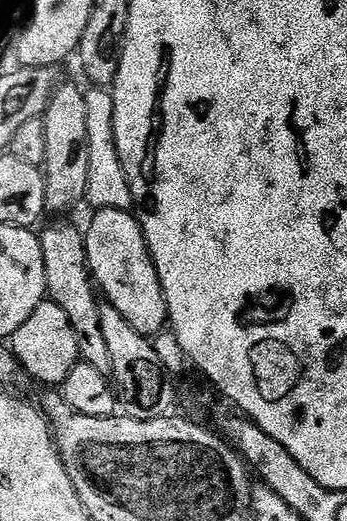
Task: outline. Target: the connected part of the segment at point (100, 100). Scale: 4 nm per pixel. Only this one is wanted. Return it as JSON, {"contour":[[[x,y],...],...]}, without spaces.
{"contour":[[[89,87],[85,89],[87,99],[87,191],[85,201],[98,209],[134,208],[131,195],[131,183],[127,183],[127,171],[123,171],[123,163],[119,159],[119,147],[115,147],[115,99],[112,92],[105,87]]]}

